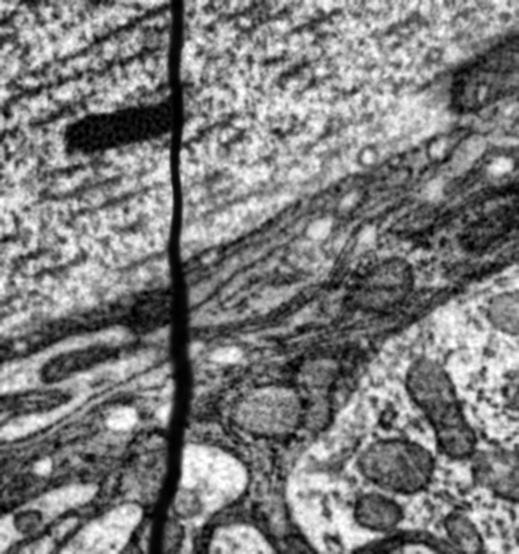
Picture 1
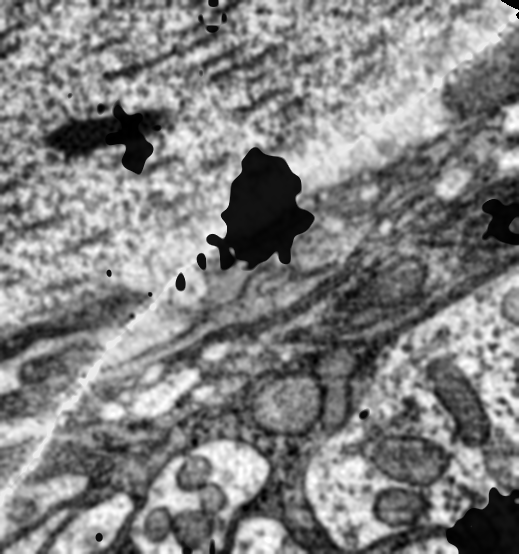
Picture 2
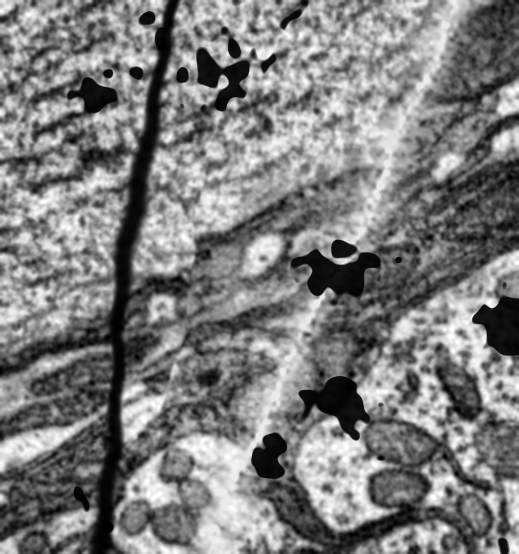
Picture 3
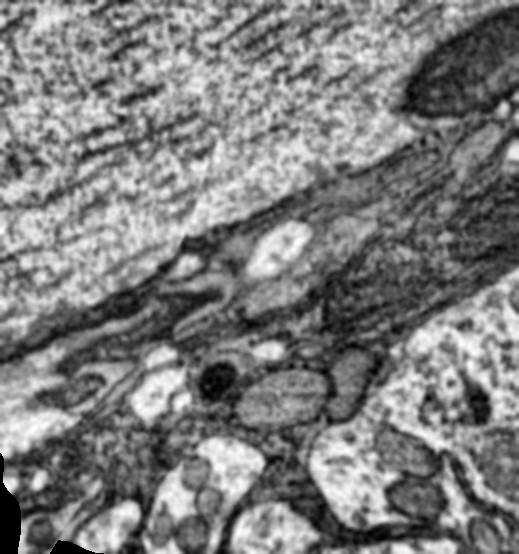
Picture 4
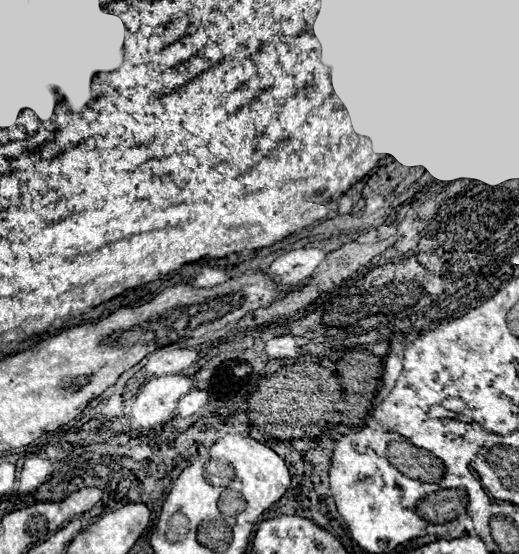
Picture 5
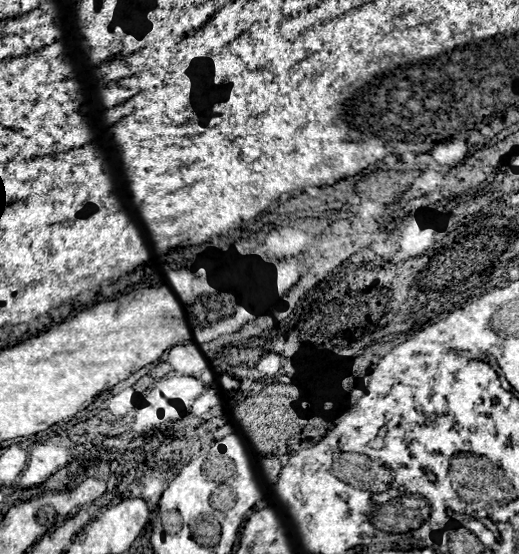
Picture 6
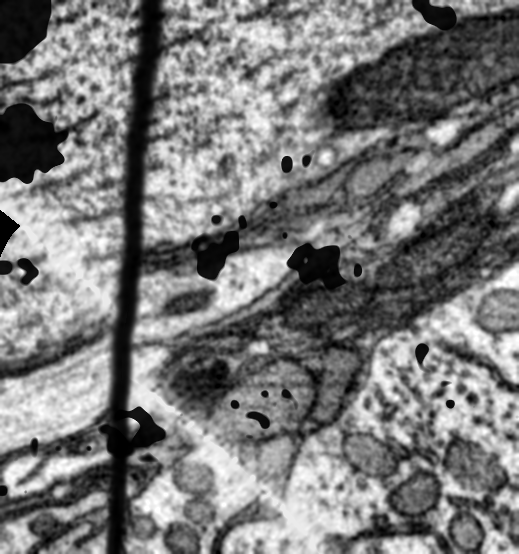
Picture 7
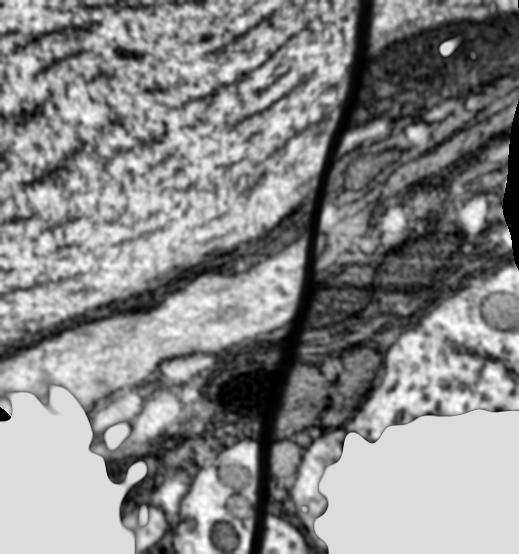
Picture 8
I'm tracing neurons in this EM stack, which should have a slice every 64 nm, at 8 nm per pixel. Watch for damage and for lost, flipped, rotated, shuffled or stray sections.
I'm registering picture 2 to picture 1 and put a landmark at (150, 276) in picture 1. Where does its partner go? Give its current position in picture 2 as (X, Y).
(126, 281)

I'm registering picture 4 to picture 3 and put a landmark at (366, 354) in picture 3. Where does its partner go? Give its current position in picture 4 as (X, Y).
(375, 369)

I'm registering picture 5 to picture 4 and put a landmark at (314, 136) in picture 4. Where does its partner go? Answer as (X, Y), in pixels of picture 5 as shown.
(299, 154)

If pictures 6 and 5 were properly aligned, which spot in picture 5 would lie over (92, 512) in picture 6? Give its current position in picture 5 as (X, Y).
(88, 521)

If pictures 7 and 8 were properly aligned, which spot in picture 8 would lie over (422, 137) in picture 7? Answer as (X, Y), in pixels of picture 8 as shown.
(404, 139)

